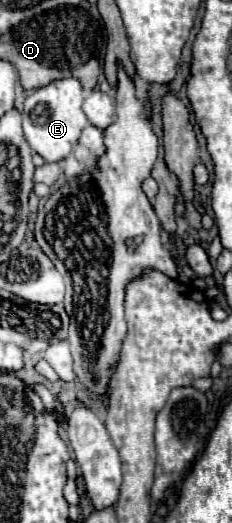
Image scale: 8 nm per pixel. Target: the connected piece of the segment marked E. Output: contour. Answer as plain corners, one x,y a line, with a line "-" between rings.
74,77
48,83
46,87
40,87
26,97
22,111
24,137
30,143
30,147
38,155
42,155
48,163
58,163
66,159
74,143
80,139
82,129
88,125
88,119
82,111
82,99
84,99
84,89

